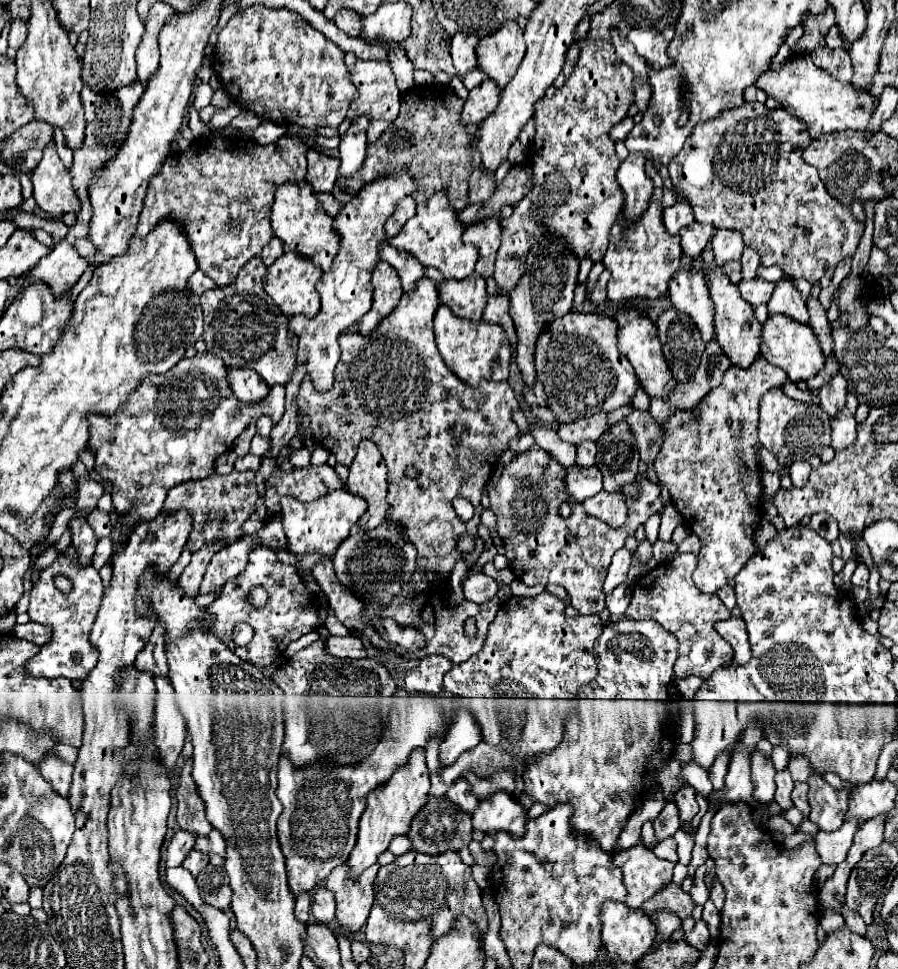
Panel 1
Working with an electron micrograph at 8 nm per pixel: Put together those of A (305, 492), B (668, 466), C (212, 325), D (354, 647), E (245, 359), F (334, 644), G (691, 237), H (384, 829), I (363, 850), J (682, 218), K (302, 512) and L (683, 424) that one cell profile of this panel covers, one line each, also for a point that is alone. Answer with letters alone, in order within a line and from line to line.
A
B L
C E
D F
G
H I
J
K

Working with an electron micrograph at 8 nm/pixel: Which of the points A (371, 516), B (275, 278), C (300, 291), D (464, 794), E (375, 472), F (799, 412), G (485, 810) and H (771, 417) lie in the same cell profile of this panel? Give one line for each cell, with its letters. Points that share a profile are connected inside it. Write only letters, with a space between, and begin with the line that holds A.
A E
B C
D
F H
G

